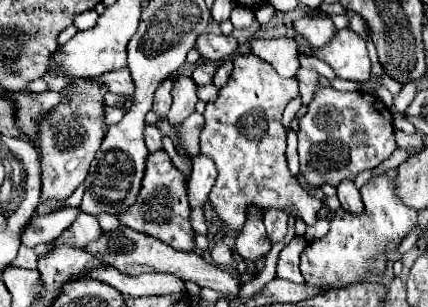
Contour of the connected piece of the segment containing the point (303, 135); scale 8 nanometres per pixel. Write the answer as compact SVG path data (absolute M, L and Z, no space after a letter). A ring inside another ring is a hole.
M329 85L317 87L307 113L299 119L297 137L301 173L311 187L321 187L325 183L337 187L343 179L355 181L361 171L377 167L397 149L393 115L387 109L385 119L385 105L375 95L337 91Z

